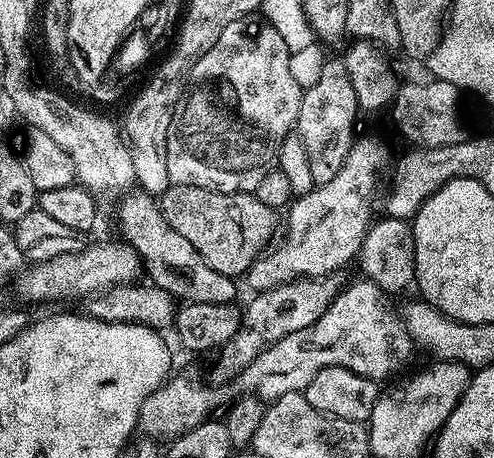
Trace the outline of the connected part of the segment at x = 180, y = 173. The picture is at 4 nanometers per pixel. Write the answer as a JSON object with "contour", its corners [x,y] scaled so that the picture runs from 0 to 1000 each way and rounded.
{"contour":[[[502,35],[488,48],[464,52],[455,61],[455,70],[447,70],[447,79],[439,79],[439,96],[431,96],[431,105],[423,105],[423,114],[411,118],[391,140],[383,164],[383,186],[374,197],[374,212],[360,234],[346,297],[334,312],[338,321],[338,356],[342,358],[342,393],[348,402],[415,410],[431,419],[447,419],[449,424],[498,424],[502,419],[514,419],[520,402],[528,402],[528,391],[543,376],[563,365],[569,314],[577,306],[577,297],[585,297],[599,282],[615,201],[615,190],[611,186],[605,188],[595,157],[589,155],[589,129],[593,129],[593,116],[579,100],[577,87],[569,83],[559,61],[549,57],[540,46],[526,44],[516,35]]]}

